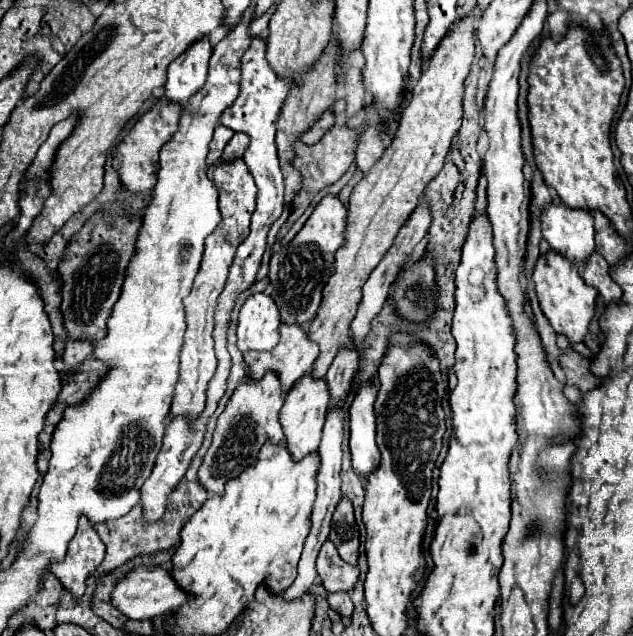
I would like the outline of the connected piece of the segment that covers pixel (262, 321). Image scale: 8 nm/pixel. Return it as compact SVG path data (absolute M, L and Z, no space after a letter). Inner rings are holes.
M253 293L245 299L237 323L237 347L241 351L271 351L279 341L281 315L267 293Z

